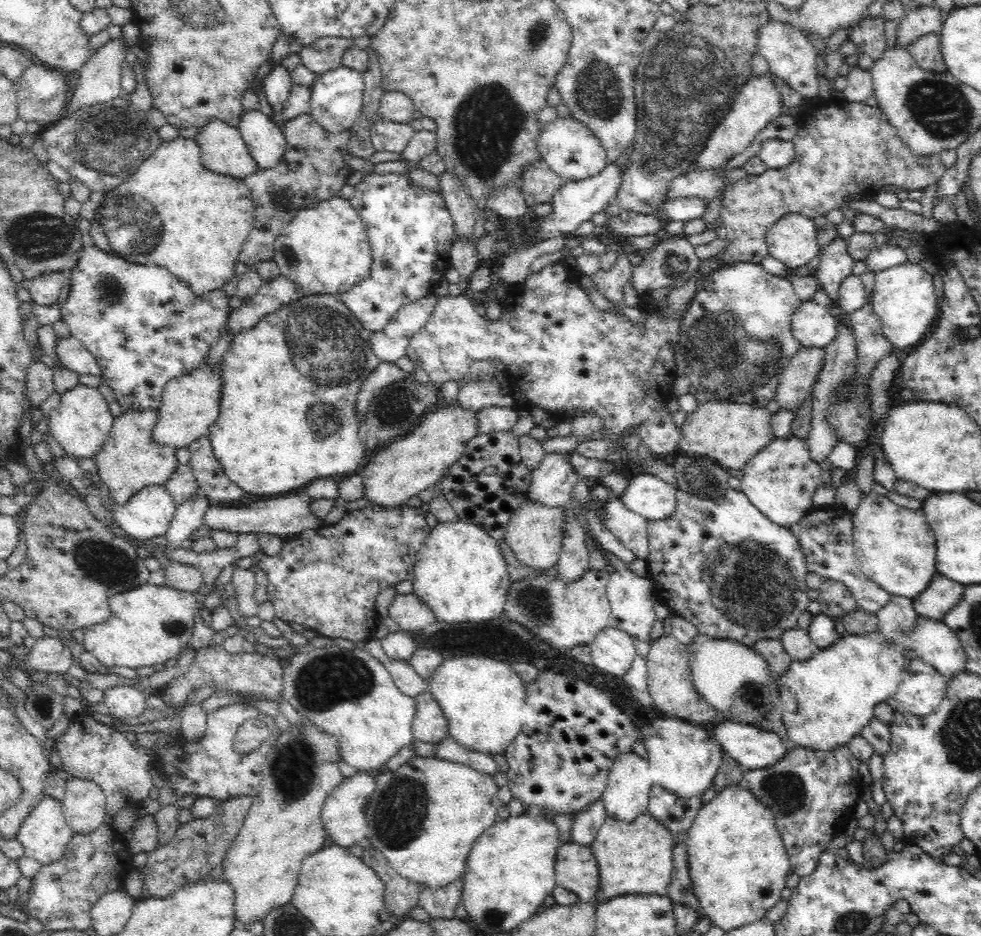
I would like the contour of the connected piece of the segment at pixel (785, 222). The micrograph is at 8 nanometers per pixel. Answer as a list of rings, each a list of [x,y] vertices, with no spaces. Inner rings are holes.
[[[800,212],[786,213],[782,218],[772,223],[765,232],[765,245],[767,252],[781,262],[786,269],[796,269],[809,264],[811,260],[817,261],[820,251],[816,245],[816,230],[814,223]]]

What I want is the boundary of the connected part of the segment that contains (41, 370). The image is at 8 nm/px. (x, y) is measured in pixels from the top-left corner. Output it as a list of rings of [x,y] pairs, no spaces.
[[[34,360],[30,363],[27,370],[26,378],[26,399],[30,410],[38,408],[44,400],[55,397],[56,393],[53,389],[52,371],[45,363]]]

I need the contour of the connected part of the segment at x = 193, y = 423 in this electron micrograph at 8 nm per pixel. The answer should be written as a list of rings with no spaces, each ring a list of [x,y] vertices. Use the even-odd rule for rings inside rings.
[[[208,363],[169,380],[164,387],[160,406],[156,410],[157,422],[153,426],[153,440],[158,445],[173,445],[173,448],[178,449],[187,448],[191,442],[198,440],[198,437],[206,436],[220,412],[221,380],[220,364]]]

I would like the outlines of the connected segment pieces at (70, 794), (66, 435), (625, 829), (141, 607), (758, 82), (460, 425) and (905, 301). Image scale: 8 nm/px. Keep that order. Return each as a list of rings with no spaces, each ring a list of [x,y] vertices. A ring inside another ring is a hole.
[[[70,778],[61,800],[66,824],[74,833],[94,832],[106,818],[106,799],[102,789],[90,780]]]
[[[78,383],[73,389],[56,397],[49,420],[51,436],[61,444],[68,456],[92,459],[108,438],[114,418],[107,399],[98,388]]]
[[[648,813],[633,821],[607,818],[590,847],[599,872],[598,892],[592,904],[597,904],[596,900],[612,900],[628,893],[668,895],[673,876],[673,837],[664,824]]]
[[[149,583],[142,584],[130,592],[118,593],[109,599],[110,619],[102,624],[94,624],[83,629],[83,647],[90,652],[100,664],[108,668],[142,668],[154,664],[168,663],[178,656],[180,648],[188,645],[194,630],[196,594],[180,592],[178,589],[166,588],[166,585],[156,586]]]
[[[770,71],[758,72],[758,76],[750,76],[750,80],[742,87],[736,95],[734,104],[729,108],[722,122],[714,128],[711,136],[706,139],[705,146],[698,154],[696,162],[691,164],[692,170],[712,170],[725,166],[738,154],[742,154],[759,131],[766,127],[768,123],[784,112],[780,93],[777,92],[777,80],[774,81]]]
[[[456,408],[456,410],[438,410],[426,414],[424,422],[419,422],[412,434],[394,441],[378,452],[369,455],[359,470],[364,487],[364,498],[370,507],[382,506],[382,509],[398,509],[422,491],[438,485],[450,465],[456,464],[468,441],[477,435],[476,411]]]
[[[905,265],[888,268],[875,275],[871,305],[878,316],[884,336],[897,350],[904,352],[922,340],[932,330],[938,316],[938,298],[934,291],[932,275],[918,266]]]

